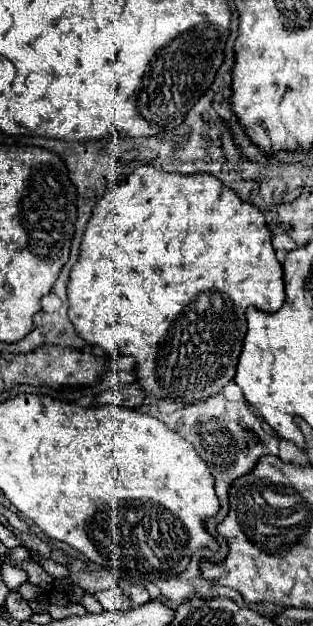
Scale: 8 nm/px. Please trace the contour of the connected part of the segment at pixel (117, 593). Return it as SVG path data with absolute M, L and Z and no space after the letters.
M118 588L100 590L100 592L94 594L94 598L96 598L106 610L124 610L124 608L130 608L128 596L124 596L122 590L118 590Z

